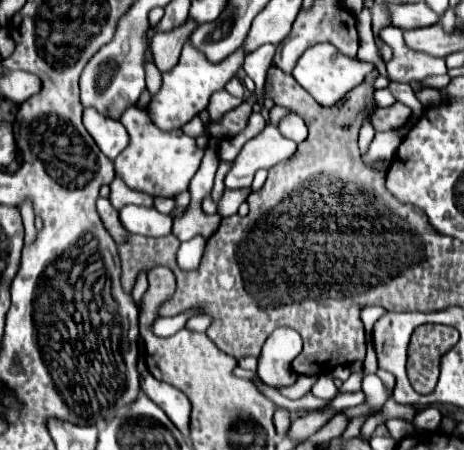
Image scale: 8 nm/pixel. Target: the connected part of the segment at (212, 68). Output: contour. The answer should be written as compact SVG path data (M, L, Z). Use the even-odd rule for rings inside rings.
M187 39L185 45L183 45L179 63L173 67L173 71L169 71L169 75L163 75L161 91L149 103L149 117L151 117L151 121L159 129L163 129L163 131L181 129L187 121L191 121L195 115L199 115L207 107L209 97L215 91L221 91L225 87L225 83L231 77L235 77L235 73L243 67L243 59L245 59L245 49L239 47L235 53L231 53L223 61L213 63L201 51L197 51L193 47L191 39Z

